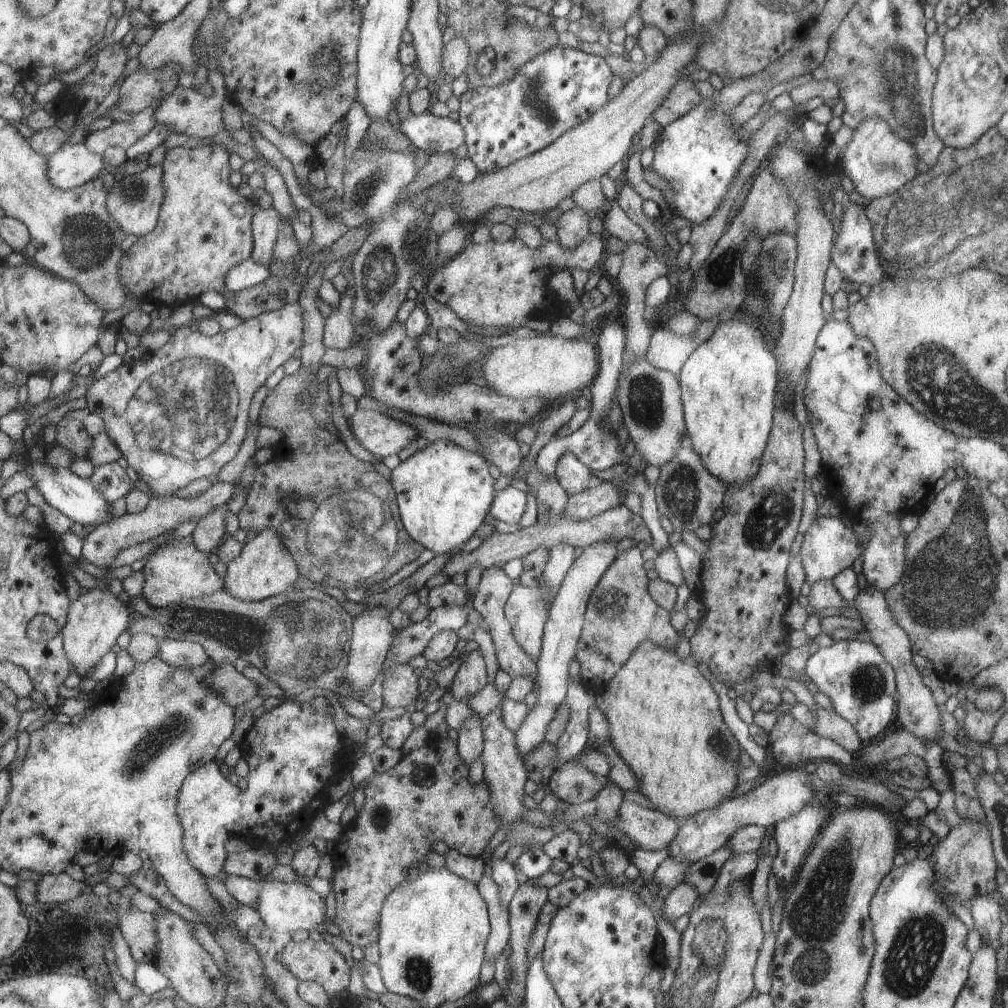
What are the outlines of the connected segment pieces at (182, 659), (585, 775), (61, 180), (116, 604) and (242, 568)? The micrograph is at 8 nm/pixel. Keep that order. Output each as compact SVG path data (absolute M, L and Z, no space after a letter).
M170 637L160 640L156 657L175 667L193 667L210 662L200 644Z
M574 762L562 764L554 771L548 782L549 790L567 804L590 801L610 782L610 779L586 770L584 766Z
M85 143L64 144L58 152L47 158L48 180L63 191L93 180L104 168L103 155L89 151Z
M89 589L86 594L79 593L77 600L71 604L71 612L68 624L61 628L63 646L67 658L71 661L74 672L81 680L88 677L94 666L106 652L112 651L118 636L128 628L130 624L130 610L124 602L118 600L118 596L112 596L110 589Z
M268 528L258 533L250 542L244 543L240 556L227 564L223 588L234 598L256 602L288 592L298 577L299 567L291 551L284 546L279 534Z

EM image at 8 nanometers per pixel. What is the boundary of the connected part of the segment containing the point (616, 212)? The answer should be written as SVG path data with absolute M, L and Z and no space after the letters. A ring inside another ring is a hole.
M616 203L602 212L601 219L606 234L616 236L624 242L640 243L648 246L649 242L644 230L633 220L630 220L628 215Z

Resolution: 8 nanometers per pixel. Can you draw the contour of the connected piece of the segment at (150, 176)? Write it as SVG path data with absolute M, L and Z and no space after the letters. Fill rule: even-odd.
M161 165L149 167L144 171L119 178L118 184L108 193L107 209L111 211L112 218L119 223L120 230L124 231L126 236L132 234L132 236L141 238L156 228L163 198L166 196L162 176L163 167Z

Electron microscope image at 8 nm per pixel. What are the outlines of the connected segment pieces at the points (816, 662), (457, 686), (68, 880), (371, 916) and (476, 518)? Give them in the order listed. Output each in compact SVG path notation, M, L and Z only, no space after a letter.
M845 640L829 648L820 647L808 657L805 672L818 690L830 698L833 709L856 727L860 738L872 740L888 728L896 700L895 667L884 658L875 643Z
M473 651L466 654L449 690L457 701L464 701L467 704L467 700L488 683L486 660L480 652Z
M68 874L44 875L37 881L36 898L41 903L63 904L73 901L87 884L72 879Z
M429 737L426 742L426 746L417 749L410 754L403 754L400 762L396 764L394 768L390 768L383 773L375 773L371 780L364 788L365 801L363 805L360 805L356 818L348 826L344 827L341 837L330 845L330 855L333 860L334 872L333 872L333 889L336 893L336 916L334 916L333 923L342 931L342 938L346 942L350 942L352 946L368 946L372 942L378 940L378 920L382 916L383 905L386 904L386 898L390 896L394 890L398 887L398 884L406 882L408 877L412 875L412 864L418 864L418 862L424 862L428 852L433 850L433 845L439 841L445 842L447 846L458 852L458 854L474 857L482 856L486 852L487 848L495 843L500 836L500 824L499 819L495 815L495 808L491 804L491 792L488 790L487 784L483 780L480 784L473 785L469 780L469 767L467 767L462 759L459 757L459 752L456 752L456 744L452 740L442 739L440 737Z
M438 439L433 443L425 442L420 450L391 470L389 481L395 490L395 497L399 499L400 518L403 518L408 534L436 555L462 548L484 522L496 494L494 478L488 468L490 466L481 454L466 450L451 440Z

